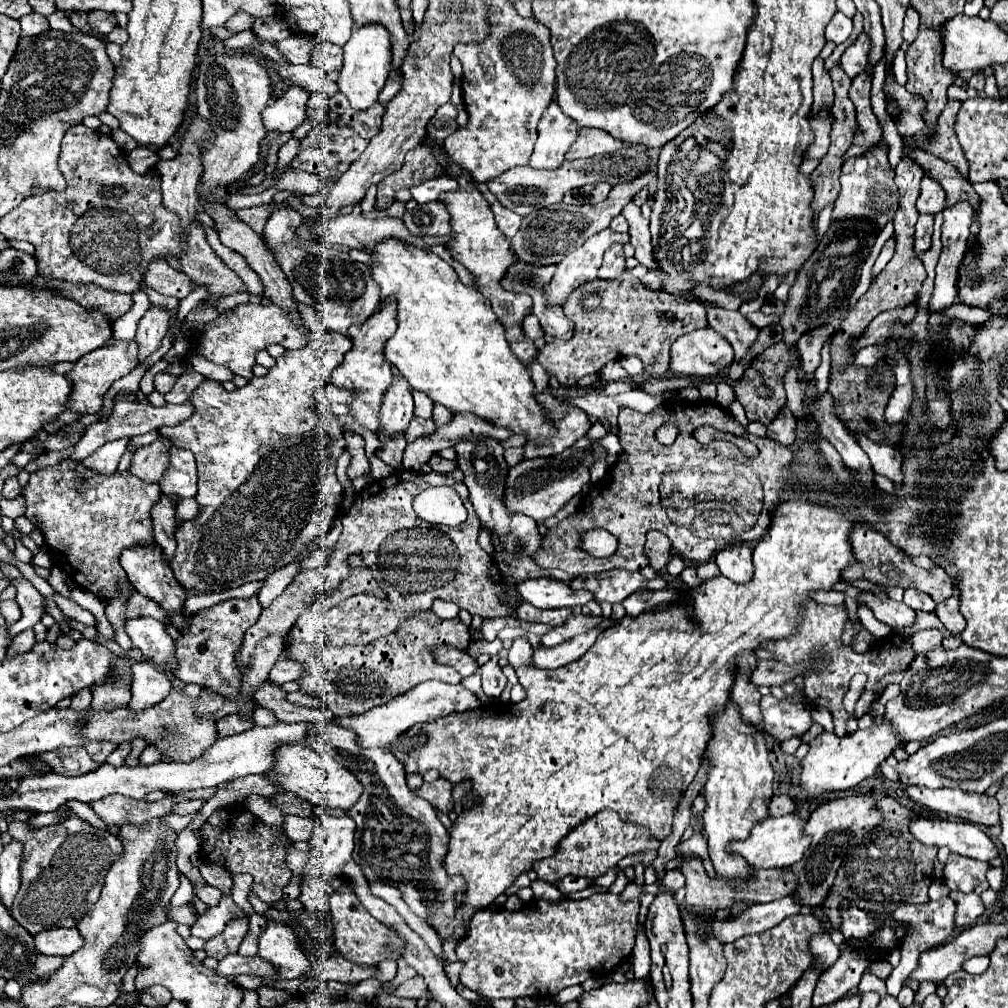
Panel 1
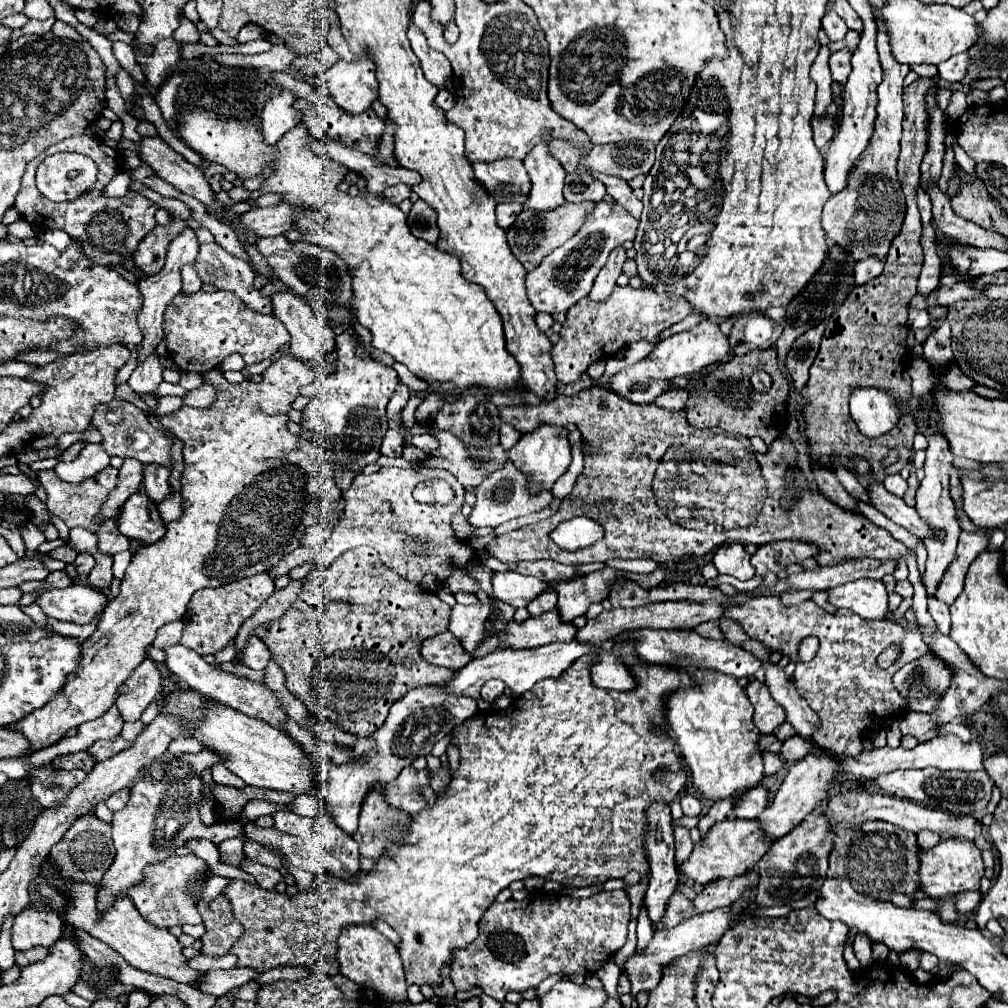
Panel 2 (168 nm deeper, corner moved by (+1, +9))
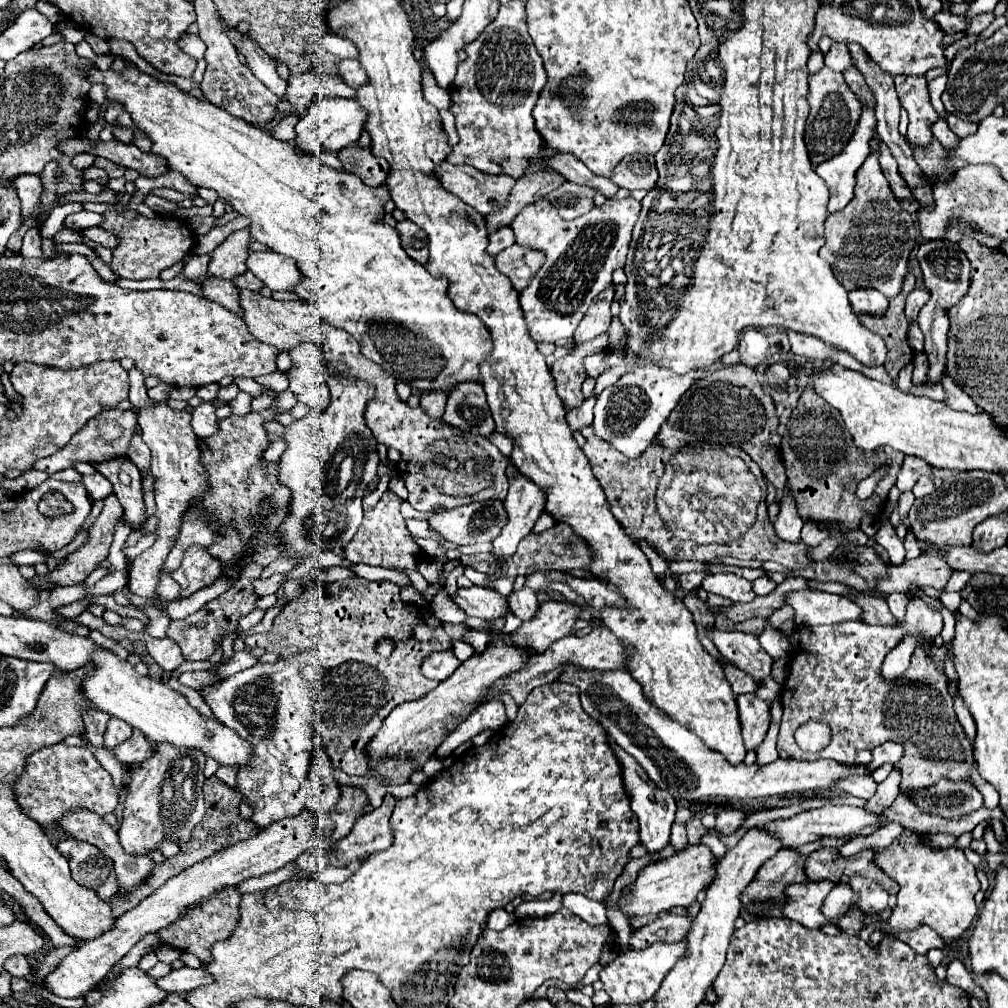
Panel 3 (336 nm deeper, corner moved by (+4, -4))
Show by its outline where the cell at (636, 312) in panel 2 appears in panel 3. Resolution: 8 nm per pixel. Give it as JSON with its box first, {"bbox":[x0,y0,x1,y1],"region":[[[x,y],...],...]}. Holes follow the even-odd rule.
{"bbox":[550,332,610,408],"region":[[[608,332],[600,334],[598,338],[584,342],[584,344],[572,340],[566,346],[568,354],[564,356],[564,360],[556,360],[552,364],[550,370],[552,370],[552,376],[556,380],[556,392],[562,398],[566,408],[574,408],[574,406],[580,406],[584,402],[580,386],[586,380],[586,370],[584,370],[582,360],[586,356],[594,356],[594,354],[608,350],[608,344],[610,344]]]}

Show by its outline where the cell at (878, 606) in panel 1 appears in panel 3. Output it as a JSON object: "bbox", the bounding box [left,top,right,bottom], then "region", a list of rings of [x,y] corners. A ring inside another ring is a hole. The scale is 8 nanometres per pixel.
{"bbox":[788,590,864,626],"region":[[[806,590],[806,592],[792,592],[788,604],[796,610],[794,622],[796,626],[808,624],[836,624],[846,620],[862,620],[864,610],[846,596],[822,592],[822,590]]]}

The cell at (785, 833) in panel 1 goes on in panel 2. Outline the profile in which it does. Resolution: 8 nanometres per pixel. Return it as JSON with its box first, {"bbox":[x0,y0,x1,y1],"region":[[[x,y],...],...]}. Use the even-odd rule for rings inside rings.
{"bbox":[677,819,769,885],"region":[[[725,819],[715,823],[705,837],[701,837],[699,843],[695,843],[693,853],[689,859],[677,863],[677,873],[679,873],[679,883],[693,881],[695,885],[707,885],[717,879],[731,879],[737,875],[743,875],[751,867],[757,867],[761,857],[769,851],[769,843],[763,841],[765,833],[761,831],[759,823],[745,821],[745,819]]]}

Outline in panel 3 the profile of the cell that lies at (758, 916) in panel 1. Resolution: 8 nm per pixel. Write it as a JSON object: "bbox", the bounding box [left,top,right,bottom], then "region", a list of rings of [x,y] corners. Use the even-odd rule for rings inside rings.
{"bbox":[600,942,688,1004],"region":[[[658,942],[644,950],[628,950],[620,956],[616,956],[602,972],[600,980],[604,984],[604,990],[610,994],[614,1004],[644,1004],[646,1000],[652,1000],[656,990],[660,988],[666,972],[674,968],[674,964],[686,956],[688,944],[686,942]]]}

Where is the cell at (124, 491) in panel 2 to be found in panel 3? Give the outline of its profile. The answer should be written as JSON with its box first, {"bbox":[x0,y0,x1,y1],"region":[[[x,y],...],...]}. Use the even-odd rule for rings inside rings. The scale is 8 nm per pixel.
{"bbox":[30,494,122,590],"region":[[[110,494],[110,496],[104,500],[104,510],[102,510],[102,514],[96,518],[96,522],[92,524],[92,528],[88,530],[86,542],[84,542],[78,550],[74,550],[72,554],[68,554],[66,560],[60,562],[54,570],[48,570],[48,574],[44,574],[44,576],[38,576],[38,574],[36,574],[36,576],[30,580],[30,586],[32,586],[34,590],[42,590],[42,588],[46,588],[46,586],[58,588],[58,586],[82,584],[82,580],[98,566],[98,562],[108,556],[108,550],[110,550],[110,544],[112,544],[112,536],[114,536],[114,526],[118,524],[120,516],[122,516],[122,504],[118,502],[116,494]]]}

